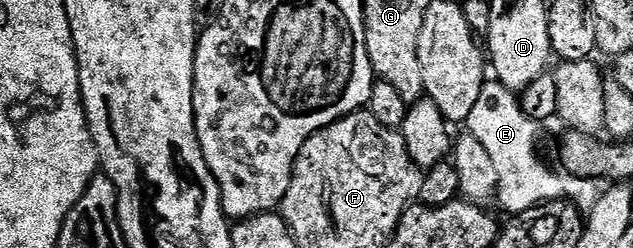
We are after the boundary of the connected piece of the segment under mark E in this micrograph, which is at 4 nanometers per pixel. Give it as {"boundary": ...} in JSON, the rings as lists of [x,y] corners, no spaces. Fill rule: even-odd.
{"boundary":[[[495,78],[486,79],[479,98],[471,109],[467,121],[468,135],[479,138],[483,148],[491,157],[497,175],[496,199],[506,208],[506,213],[526,212],[549,200],[572,200],[578,208],[588,210],[596,203],[599,188],[592,180],[571,176],[556,167],[548,168],[537,153],[538,121],[523,114],[518,93],[507,90]]]}

